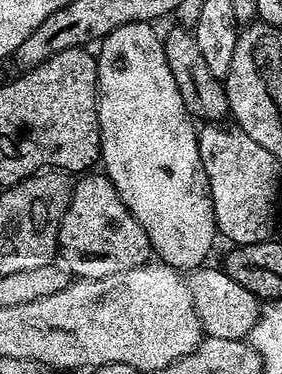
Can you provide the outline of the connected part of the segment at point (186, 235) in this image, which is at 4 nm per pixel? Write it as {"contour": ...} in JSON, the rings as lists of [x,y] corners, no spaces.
{"contour":[[[133,22],[125,26],[117,26],[104,36],[98,45],[97,51],[97,78],[99,79],[99,154],[101,157],[101,168],[106,176],[117,186],[117,194],[121,194],[121,202],[137,218],[137,222],[147,231],[147,237],[151,243],[151,251],[162,263],[170,268],[180,270],[194,270],[204,263],[203,260],[211,252],[211,247],[217,239],[217,229],[214,218],[213,202],[211,201],[210,188],[207,185],[206,172],[201,162],[199,153],[199,133],[197,131],[196,121],[188,112],[185,102],[181,102],[181,90],[177,90],[177,82],[173,82],[173,73],[169,71],[169,62],[165,62],[165,50],[160,33],[155,33],[150,23],[142,24]]]}

